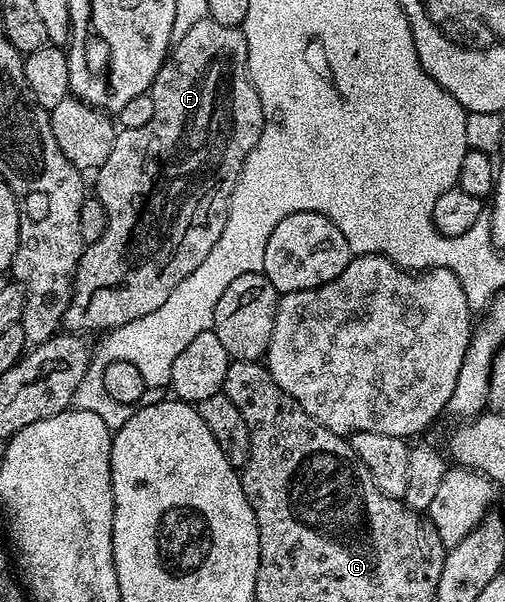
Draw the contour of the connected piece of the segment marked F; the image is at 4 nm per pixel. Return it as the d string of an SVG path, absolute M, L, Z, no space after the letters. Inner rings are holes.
M204 19L193 26L181 40L172 45L171 51L165 57L159 74L153 79L151 95L155 102L155 114L147 126L139 126L139 130L127 130L121 128L117 133L115 142L111 146L111 154L107 154L107 162L103 162L101 168L96 169L97 189L95 195L99 202L103 202L107 214L107 226L103 230L103 238L99 242L88 245L81 254L81 261L77 263L77 271L73 273L73 293L69 296L69 305L65 311L63 328L69 334L90 334L89 332L104 333L123 326L127 322L135 322L135 318L143 318L143 314L151 314L151 310L159 310L167 298L171 298L171 290L187 278L207 258L211 246L219 242L219 234L223 234L223 226L227 226L227 214L229 213L229 199L237 185L239 174L245 165L245 159L249 157L249 151L259 142L261 131L265 125L263 106L259 102L259 94L255 86L249 80L247 67L247 38L241 28L223 26L211 19Z

